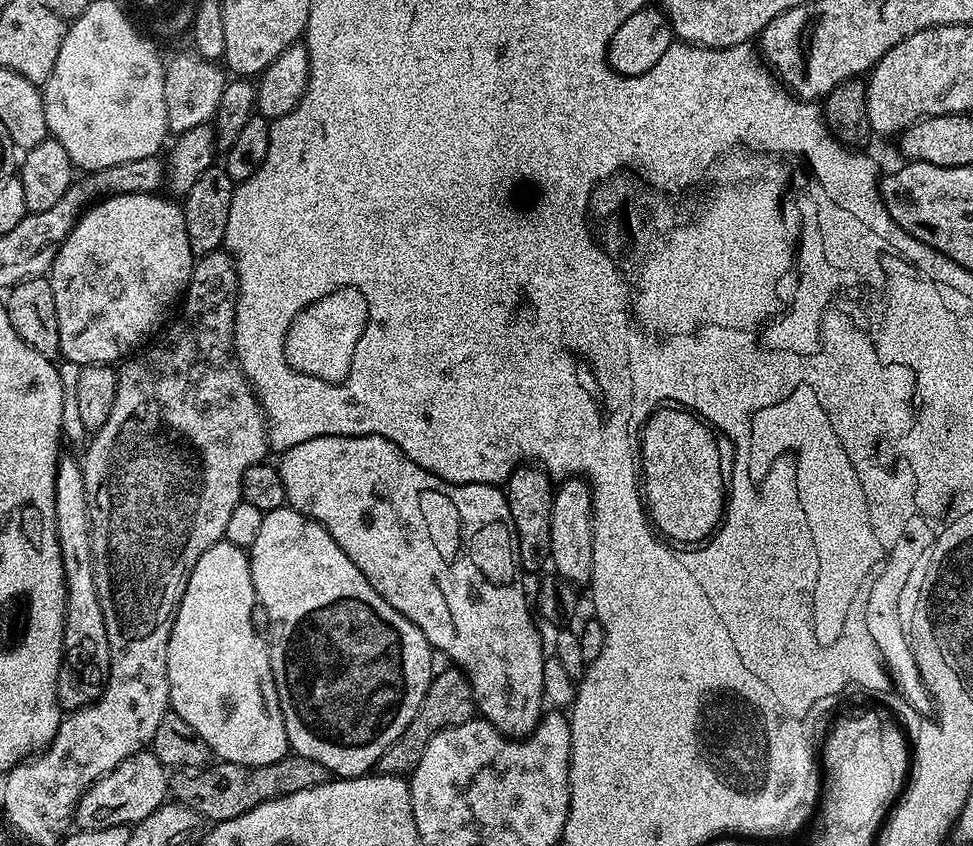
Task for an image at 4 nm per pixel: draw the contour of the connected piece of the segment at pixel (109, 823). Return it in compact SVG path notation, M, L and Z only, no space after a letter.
M145 750L137 754L137 756L131 756L126 762L122 762L116 767L113 772L96 781L84 793L80 803L76 805L75 819L77 821L81 820L84 826L95 826L96 828L119 828L124 825L135 826L148 815L154 814L166 803L166 797L170 792L170 779L168 780L167 775L169 776L169 773L166 771L164 764L158 762L158 758L152 751Z

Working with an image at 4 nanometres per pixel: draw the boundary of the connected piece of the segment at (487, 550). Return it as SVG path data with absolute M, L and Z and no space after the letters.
M319 436L300 442L293 448L287 448L279 460L278 471L287 507L318 521L330 534L330 538L334 538L334 542L342 546L346 558L350 558L350 562L354 562L354 566L362 570L366 582L374 586L376 593L386 602L390 602L390 606L394 606L398 614L402 614L410 623L418 626L418 630L422 630L422 634L432 647L446 650L453 665L471 682L479 715L493 724L502 735L510 736L513 740L522 740L532 733L540 721L542 709L546 704L543 692L543 664L546 651L543 642L540 641L540 632L536 629L537 621L534 619L529 597L528 600L524 597L524 584L520 581L522 569L516 555L516 531L510 518L507 495L494 484L447 484L442 478L433 476L431 472L425 472L394 442L381 436Z

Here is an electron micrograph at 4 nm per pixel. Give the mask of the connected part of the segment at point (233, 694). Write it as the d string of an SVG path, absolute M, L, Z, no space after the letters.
M226 539L210 546L210 550L206 550L206 554L202 554L202 558L198 558L198 562L190 574L190 582L186 582L186 590L182 594L179 606L176 607L176 617L172 620L172 633L168 639L168 649L166 650L166 670L168 671L168 702L171 711L180 716L182 722L186 722L186 726L190 726L196 731L209 753L226 764L241 764L247 768L258 768L278 762L283 756L289 755L290 749L286 734L286 722L282 718L282 706L278 702L278 690L268 657L268 646L265 637L261 633L260 636L256 633L256 624L252 621L252 611L257 611L258 601L248 558L249 553L245 549L234 546Z

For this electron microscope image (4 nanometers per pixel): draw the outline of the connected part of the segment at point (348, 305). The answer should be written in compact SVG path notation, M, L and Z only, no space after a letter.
M340 288L296 316L284 340L284 357L295 372L338 384L348 377L354 350L368 321L368 303L356 288Z

